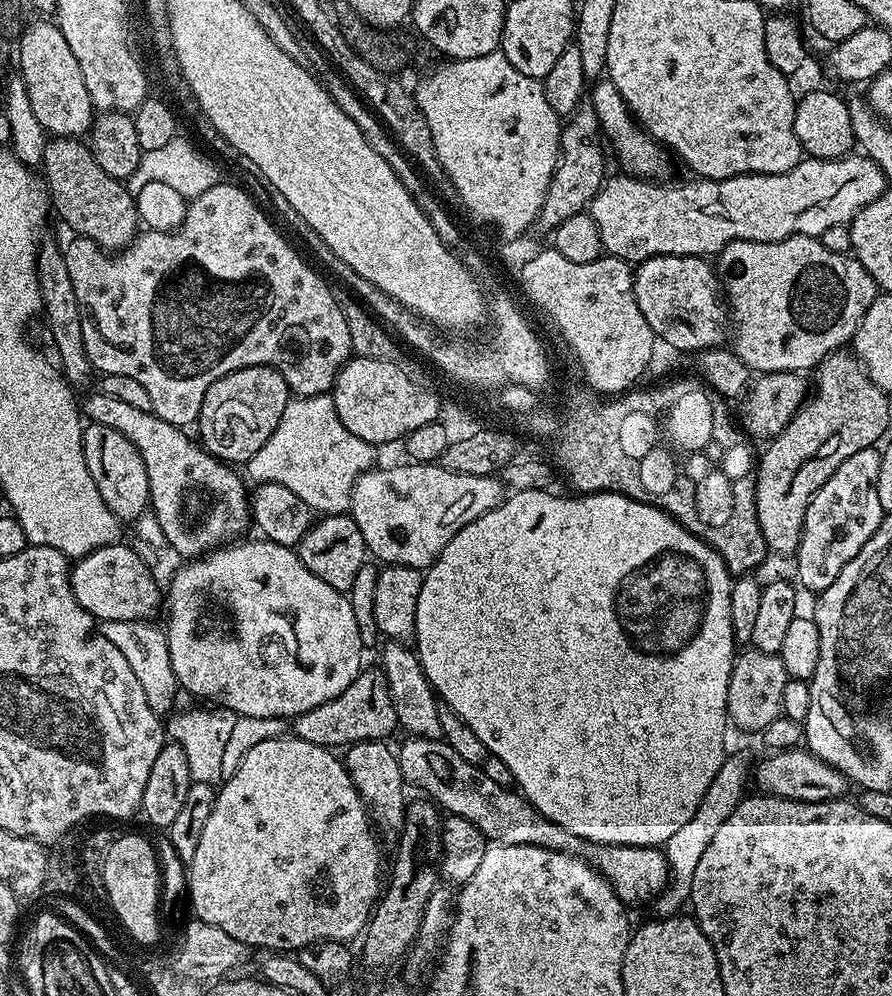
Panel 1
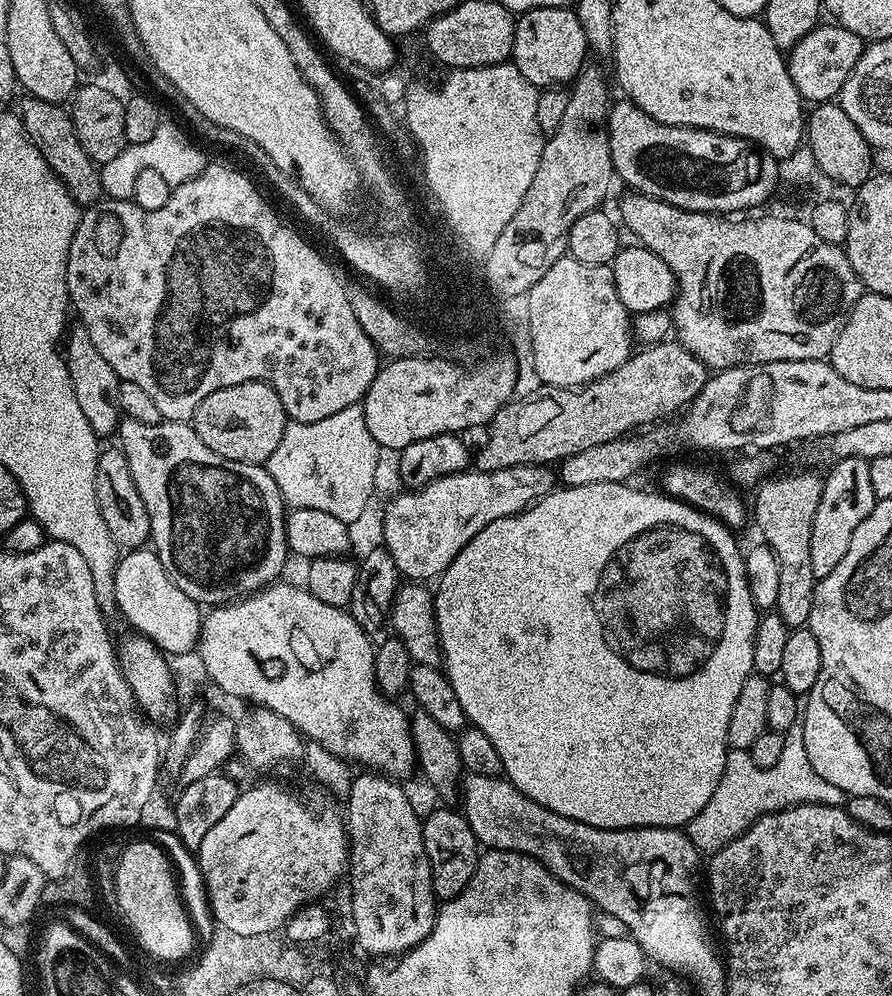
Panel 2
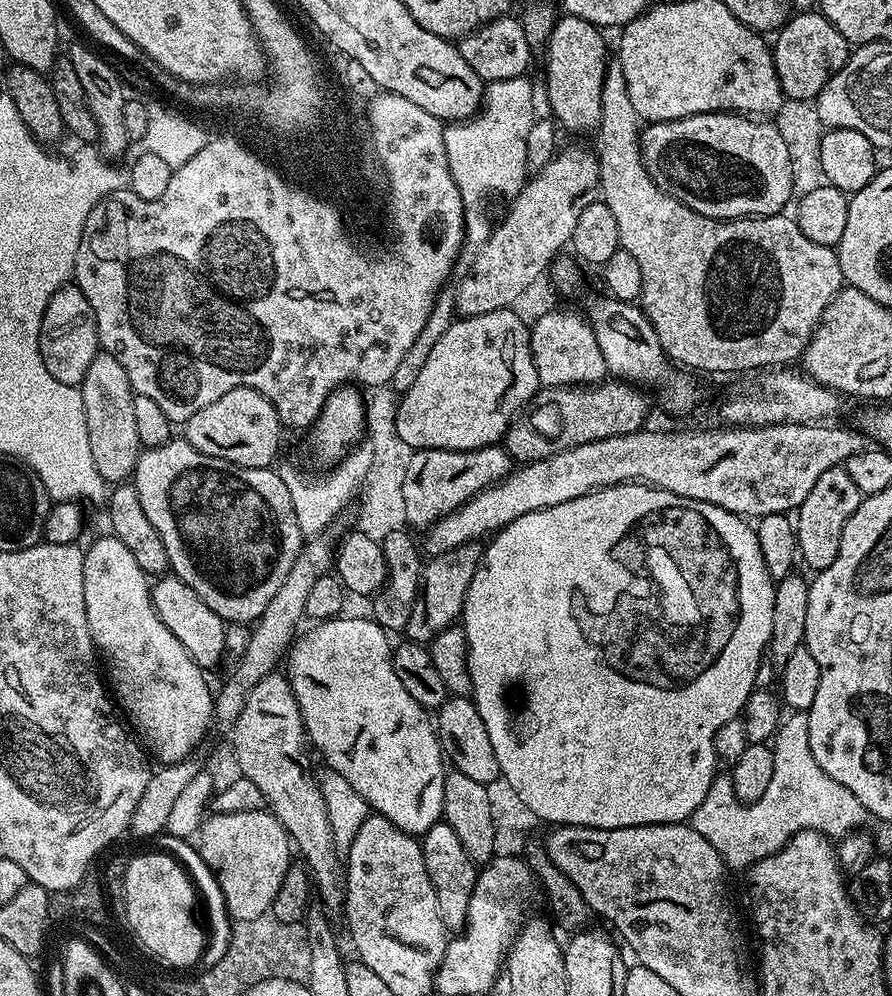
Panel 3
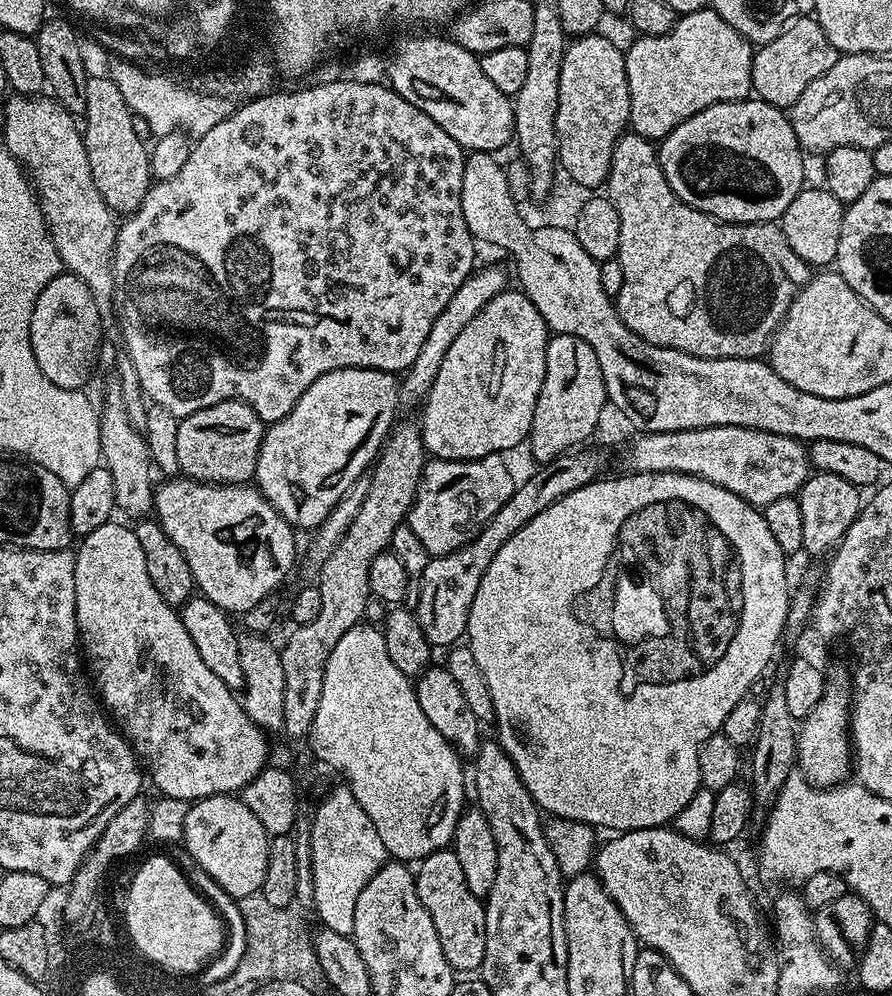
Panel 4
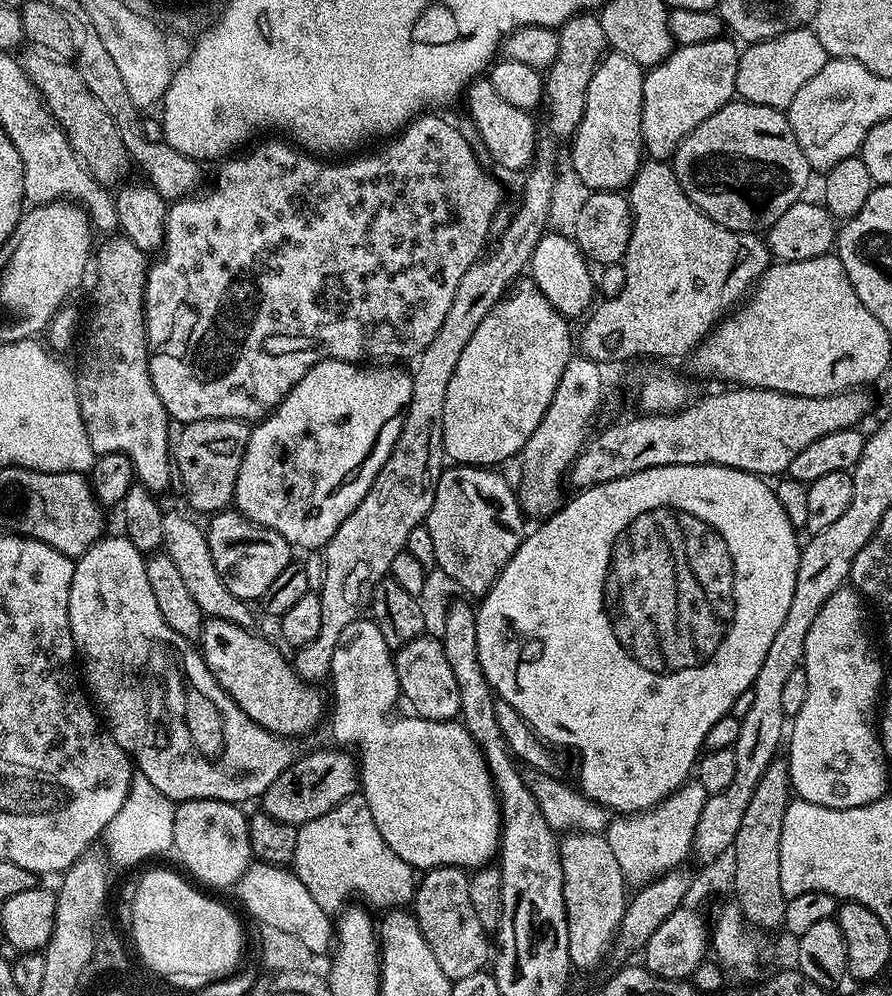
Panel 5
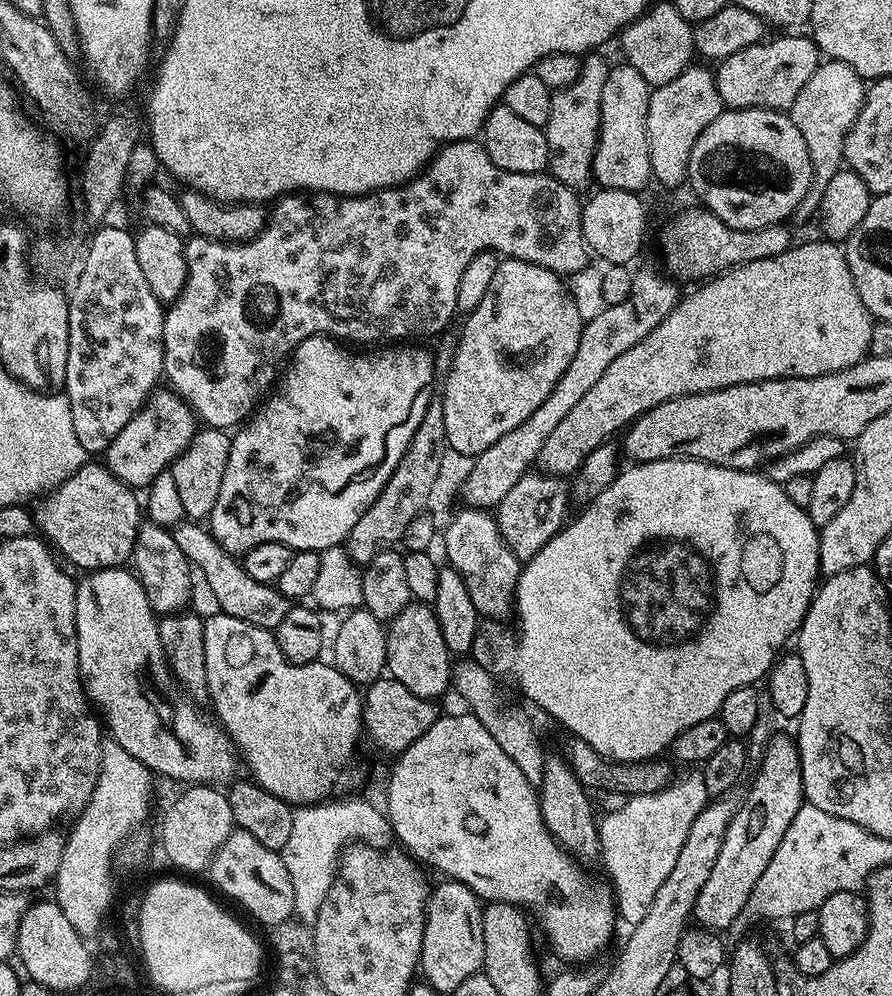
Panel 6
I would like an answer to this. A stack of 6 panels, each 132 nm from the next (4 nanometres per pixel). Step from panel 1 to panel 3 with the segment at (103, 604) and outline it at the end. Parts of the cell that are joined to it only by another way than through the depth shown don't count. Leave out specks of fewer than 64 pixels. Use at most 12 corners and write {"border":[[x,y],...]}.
{"border":[[186,582],[151,585],[166,630],[199,668],[224,656],[224,619]]}

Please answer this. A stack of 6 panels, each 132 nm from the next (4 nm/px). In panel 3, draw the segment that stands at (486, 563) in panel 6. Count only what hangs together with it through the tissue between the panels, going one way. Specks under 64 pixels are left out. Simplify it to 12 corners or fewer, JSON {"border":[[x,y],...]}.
{"border":[[503,446],[416,450],[402,485],[407,523],[437,520],[504,479]]}

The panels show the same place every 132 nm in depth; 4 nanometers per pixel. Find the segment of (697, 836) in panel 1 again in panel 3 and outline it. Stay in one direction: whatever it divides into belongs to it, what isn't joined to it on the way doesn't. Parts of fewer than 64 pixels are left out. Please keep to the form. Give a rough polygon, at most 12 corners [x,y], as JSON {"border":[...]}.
{"border":[[810,718],[774,737],[766,794],[717,774],[690,826],[747,870],[801,830],[843,838],[862,802],[810,754]]}

